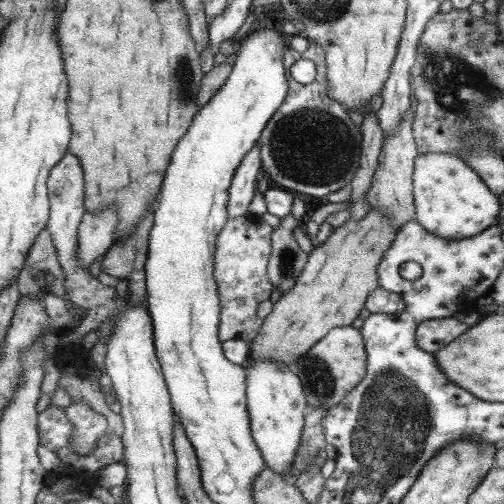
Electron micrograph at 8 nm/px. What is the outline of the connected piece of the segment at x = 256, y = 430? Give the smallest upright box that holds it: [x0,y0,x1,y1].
[248,361,309,476]

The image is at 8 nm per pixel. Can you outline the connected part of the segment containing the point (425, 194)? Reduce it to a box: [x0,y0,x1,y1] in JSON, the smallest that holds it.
[413,152,502,240]

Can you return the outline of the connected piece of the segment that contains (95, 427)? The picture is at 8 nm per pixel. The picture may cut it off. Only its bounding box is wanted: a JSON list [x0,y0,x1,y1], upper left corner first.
[64,401,107,456]

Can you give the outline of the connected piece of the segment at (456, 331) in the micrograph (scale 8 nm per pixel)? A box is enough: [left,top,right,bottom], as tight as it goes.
[417,317,470,354]

